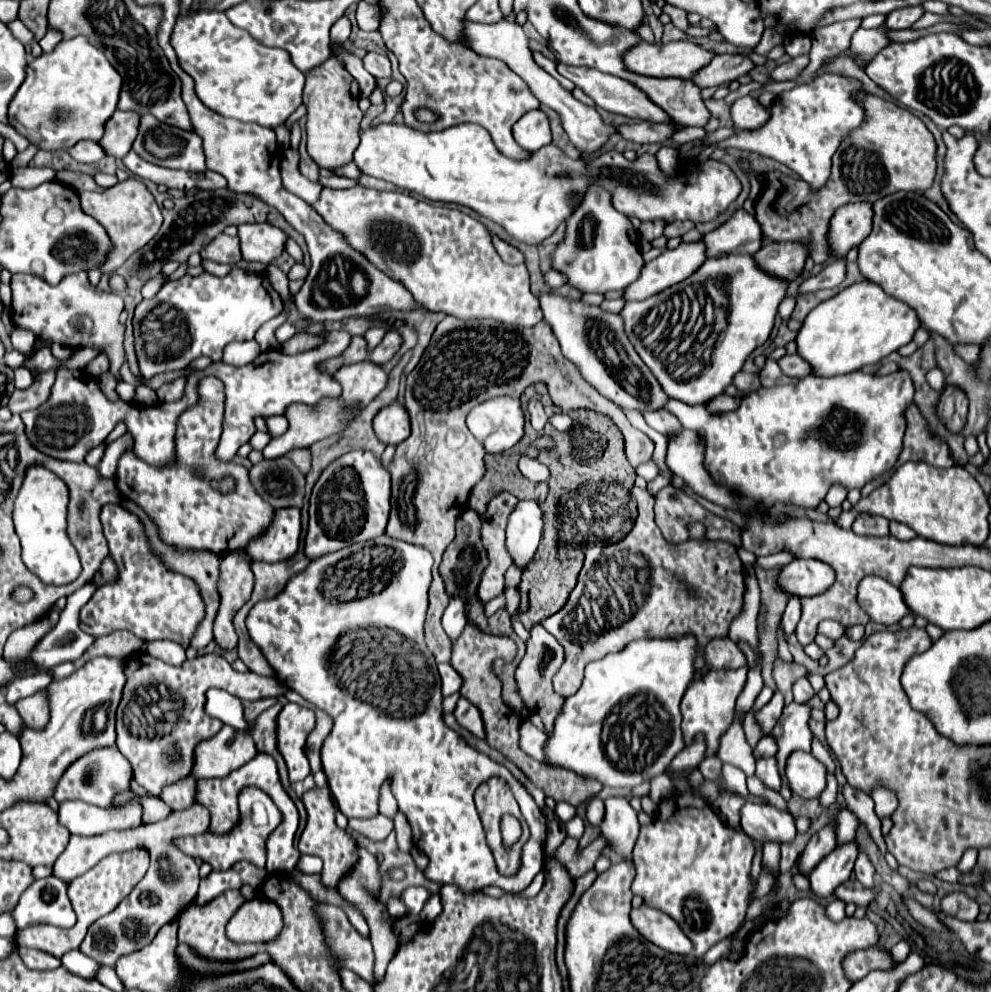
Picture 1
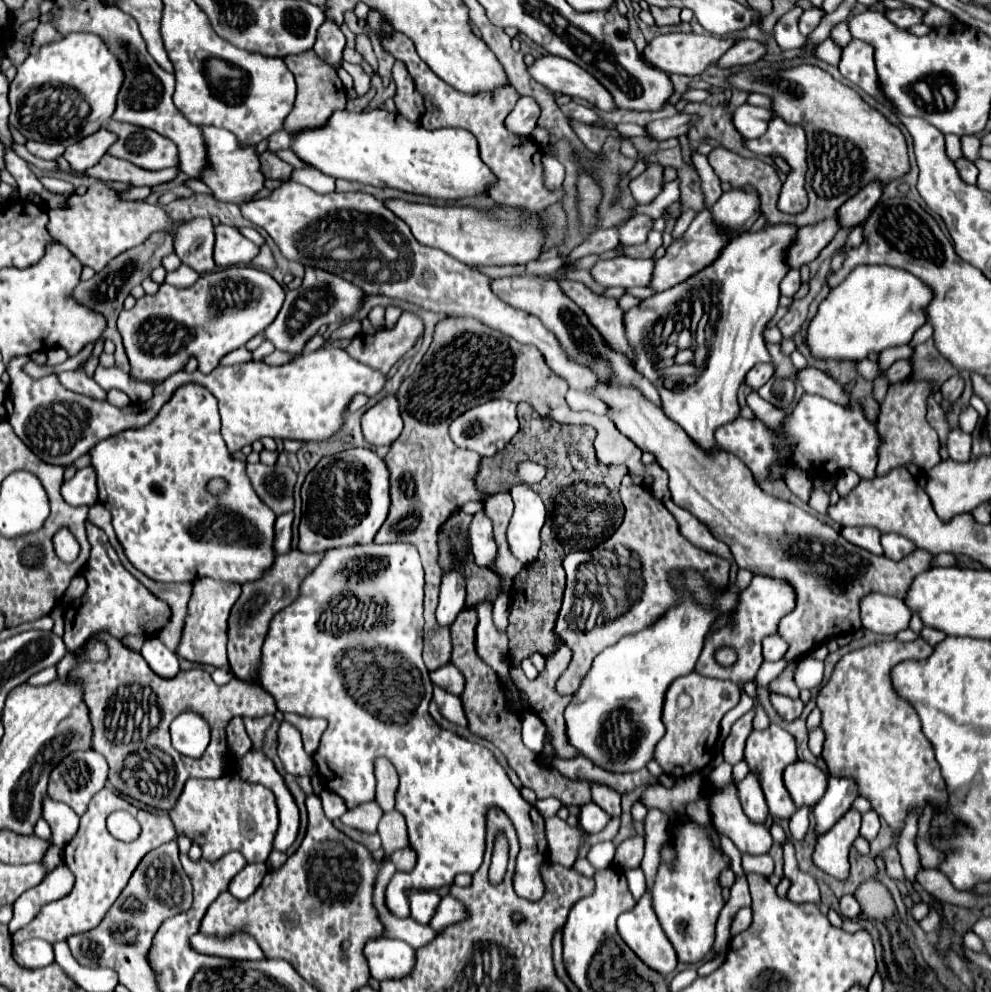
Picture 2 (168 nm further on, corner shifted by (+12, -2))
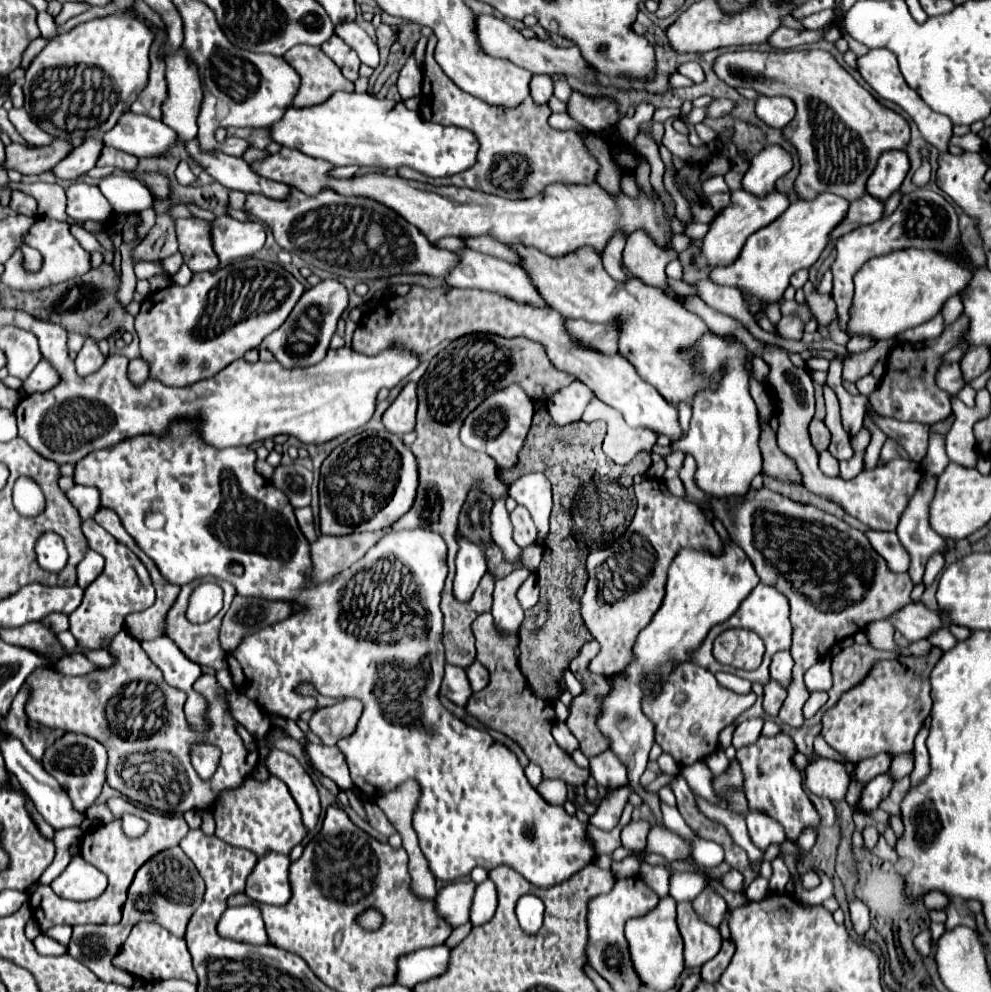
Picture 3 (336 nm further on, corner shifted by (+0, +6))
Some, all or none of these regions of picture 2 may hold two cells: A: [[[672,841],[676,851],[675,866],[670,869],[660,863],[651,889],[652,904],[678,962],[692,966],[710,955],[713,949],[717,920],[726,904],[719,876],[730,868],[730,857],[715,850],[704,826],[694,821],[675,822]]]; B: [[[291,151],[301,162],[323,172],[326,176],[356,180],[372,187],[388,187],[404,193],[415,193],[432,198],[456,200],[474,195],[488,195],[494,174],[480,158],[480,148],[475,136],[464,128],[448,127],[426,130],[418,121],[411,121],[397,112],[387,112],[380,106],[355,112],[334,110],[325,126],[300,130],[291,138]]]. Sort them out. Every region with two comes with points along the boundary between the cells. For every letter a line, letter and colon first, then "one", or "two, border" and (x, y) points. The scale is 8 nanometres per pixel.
A: one
B: one

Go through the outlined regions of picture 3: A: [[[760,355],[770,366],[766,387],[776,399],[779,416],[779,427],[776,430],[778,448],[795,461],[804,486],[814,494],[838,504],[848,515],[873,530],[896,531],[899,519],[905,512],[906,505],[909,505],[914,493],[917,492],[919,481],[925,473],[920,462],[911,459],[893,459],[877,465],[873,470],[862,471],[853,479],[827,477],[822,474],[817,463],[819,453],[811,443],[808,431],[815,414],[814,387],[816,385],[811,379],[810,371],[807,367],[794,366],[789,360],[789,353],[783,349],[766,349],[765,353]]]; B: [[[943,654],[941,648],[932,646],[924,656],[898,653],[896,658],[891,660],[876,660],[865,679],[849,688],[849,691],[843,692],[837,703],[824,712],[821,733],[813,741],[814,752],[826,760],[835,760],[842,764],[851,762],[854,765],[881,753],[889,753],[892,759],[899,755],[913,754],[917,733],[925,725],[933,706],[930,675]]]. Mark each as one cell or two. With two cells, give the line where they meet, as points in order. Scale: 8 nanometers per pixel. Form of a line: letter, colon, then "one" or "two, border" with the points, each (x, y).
A: one
B: two, border (820, 733), (829, 745), (849, 760)

